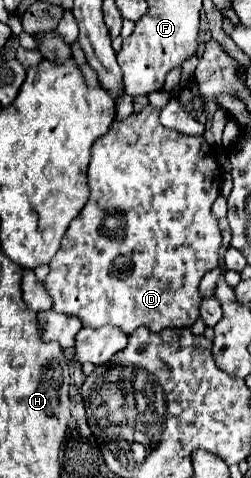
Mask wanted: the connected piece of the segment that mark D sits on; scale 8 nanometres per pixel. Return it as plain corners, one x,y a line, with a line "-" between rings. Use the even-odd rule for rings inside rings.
145,106
141,112
131,114
123,122
115,120
109,132
93,144
91,164
89,164
89,188
91,188
91,196
85,208
77,214
77,218
71,220
61,240
61,248
49,264
51,272
45,278
45,288
53,300
53,310
69,314
69,316
77,316
83,322
83,326
101,328
109,324
109,326
121,328
125,334
133,334
139,326
145,326
153,332
161,332
163,328
189,328
197,320
199,304
203,300
199,294
199,282
219,262
221,232
217,226
217,218
211,214
211,204
215,202
221,190
221,168
217,164
215,150
205,142
203,136
181,136
181,132
163,128
159,122
159,110
153,106

